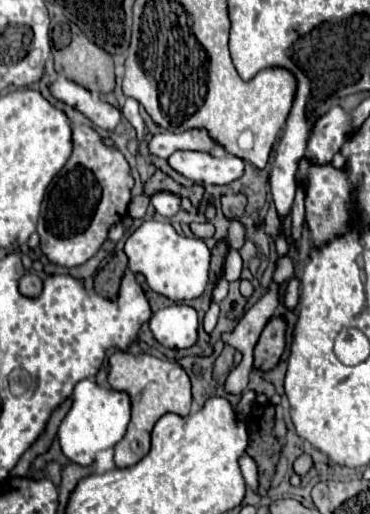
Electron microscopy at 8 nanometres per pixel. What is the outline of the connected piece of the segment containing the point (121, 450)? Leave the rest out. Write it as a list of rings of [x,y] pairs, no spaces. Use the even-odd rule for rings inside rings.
[[[115,351],[109,357],[109,387],[123,391],[131,399],[131,421],[127,433],[119,445],[115,445],[115,465],[117,469],[133,467],[149,451],[151,429],[157,419],[165,413],[175,413],[179,417],[189,415],[189,377],[175,361],[161,361],[153,355],[131,355],[125,351]]]

